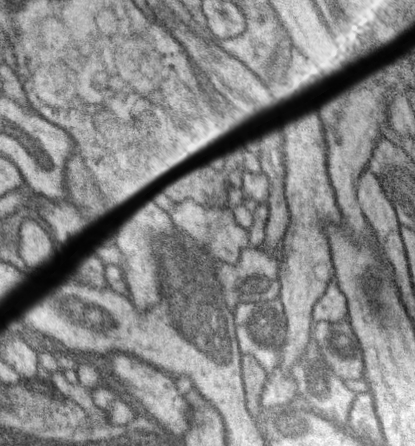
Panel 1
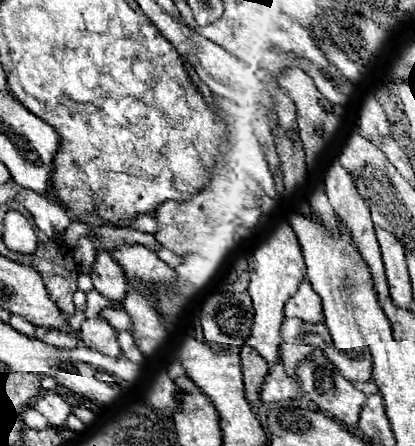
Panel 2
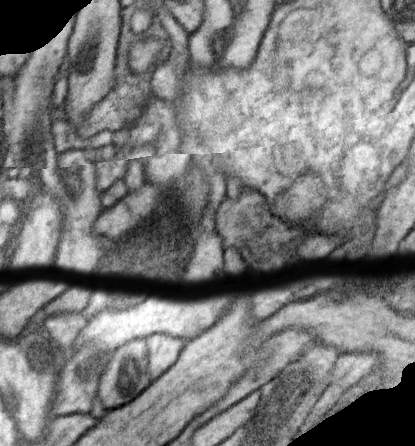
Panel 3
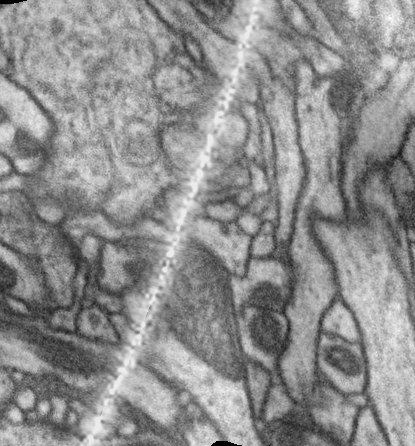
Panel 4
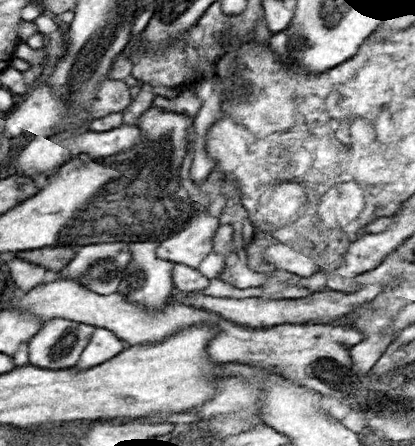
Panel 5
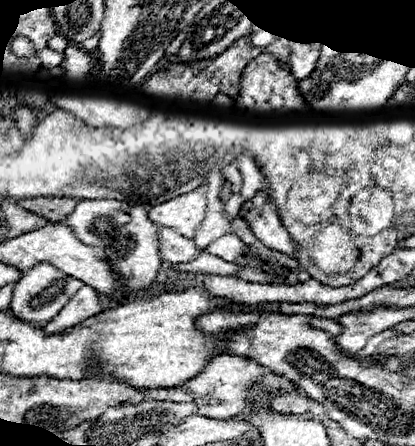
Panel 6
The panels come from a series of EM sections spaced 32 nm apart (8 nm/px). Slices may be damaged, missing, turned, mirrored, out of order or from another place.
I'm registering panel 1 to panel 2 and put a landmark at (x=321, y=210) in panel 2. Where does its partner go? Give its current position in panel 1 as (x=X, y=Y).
(x=351, y=214)

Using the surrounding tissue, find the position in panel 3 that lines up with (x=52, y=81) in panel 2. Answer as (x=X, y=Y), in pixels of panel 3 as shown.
(x=298, y=46)

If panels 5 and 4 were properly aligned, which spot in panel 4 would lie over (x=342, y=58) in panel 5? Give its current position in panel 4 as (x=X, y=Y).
(x=31, y=100)

